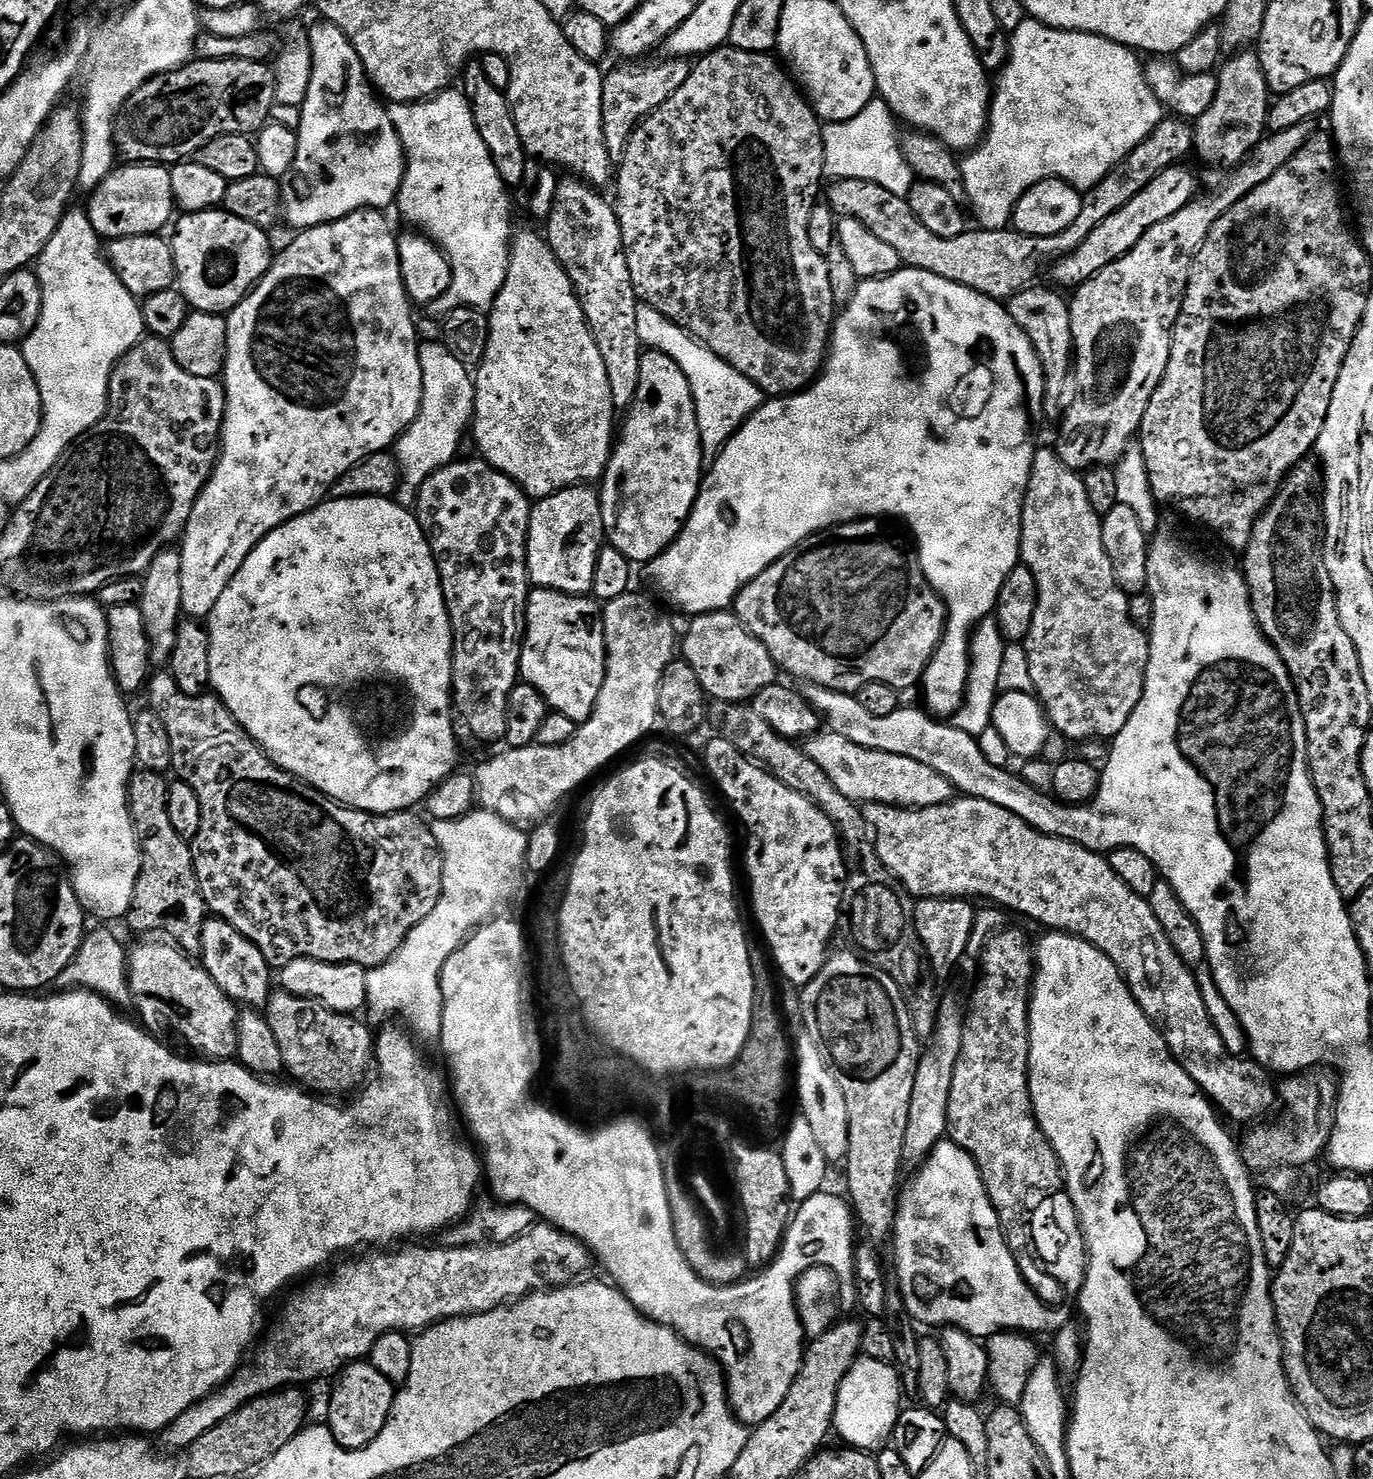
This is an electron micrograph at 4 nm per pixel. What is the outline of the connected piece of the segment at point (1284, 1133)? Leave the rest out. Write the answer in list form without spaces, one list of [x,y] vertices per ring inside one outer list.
[[[1309,1070],[1306,1072],[1298,1072],[1295,1074],[1288,1074],[1283,1077],[1284,1085],[1279,1085],[1278,1088],[1278,1100],[1281,1105],[1285,1104],[1288,1107],[1288,1120],[1280,1120],[1277,1124],[1264,1124],[1268,1122],[1260,1122],[1255,1125],[1256,1128],[1253,1132],[1248,1132],[1244,1136],[1244,1141],[1241,1139],[1239,1141],[1238,1147],[1240,1149],[1240,1156],[1244,1159],[1244,1165],[1248,1167],[1248,1171],[1253,1174],[1259,1174],[1259,1172],[1264,1172],[1263,1174],[1271,1173],[1273,1169],[1277,1168],[1293,1168],[1295,1170],[1302,1169],[1303,1164],[1312,1164],[1316,1159],[1323,1157],[1325,1155],[1326,1149],[1328,1147],[1328,1139],[1332,1136],[1332,1131],[1334,1130],[1334,1122],[1336,1121],[1336,1103],[1340,1097],[1340,1081],[1338,1079],[1337,1073],[1332,1070]]]

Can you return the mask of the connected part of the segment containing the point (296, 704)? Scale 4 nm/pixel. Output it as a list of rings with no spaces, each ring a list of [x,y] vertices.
[[[355,496],[354,498],[342,498],[341,500],[325,499],[323,502],[311,508],[309,512],[303,512],[301,516],[295,516],[290,522],[275,528],[242,562],[238,574],[222,590],[222,598],[218,598],[218,606],[214,606],[211,616],[207,617],[206,627],[210,638],[210,688],[220,701],[234,714],[234,718],[250,734],[254,743],[273,760],[278,767],[298,780],[303,780],[312,788],[316,788],[324,796],[336,801],[337,804],[347,804],[349,808],[357,808],[359,812],[375,812],[387,814],[390,812],[406,812],[415,809],[415,804],[423,805],[429,794],[438,787],[443,780],[457,771],[460,760],[460,744],[456,741],[456,728],[452,725],[454,721],[454,705],[452,702],[452,623],[448,617],[448,607],[444,601],[444,591],[440,585],[440,575],[436,559],[432,553],[430,542],[422,530],[422,526],[416,521],[415,511],[404,508],[397,504],[395,499],[387,496]]]

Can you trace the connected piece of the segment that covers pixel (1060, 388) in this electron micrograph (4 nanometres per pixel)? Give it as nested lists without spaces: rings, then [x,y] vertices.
[[[1035,284],[1025,288],[1011,297],[1006,307],[1014,322],[1030,338],[1040,362],[1044,378],[1044,416],[1057,419],[1062,412],[1062,396],[1064,390],[1066,394],[1071,373],[1073,334],[1067,299],[1063,299],[1059,291],[1056,293],[1041,286]]]

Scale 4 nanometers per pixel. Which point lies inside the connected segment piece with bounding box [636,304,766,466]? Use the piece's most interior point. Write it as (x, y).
(724, 400)

